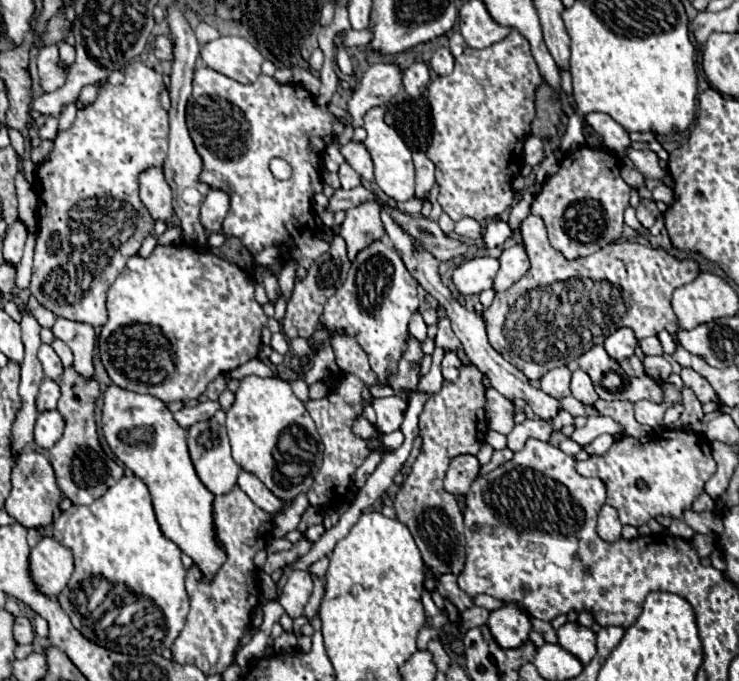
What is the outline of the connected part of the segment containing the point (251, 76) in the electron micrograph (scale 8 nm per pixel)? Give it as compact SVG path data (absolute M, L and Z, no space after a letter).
M220 37L210 41L202 47L200 57L210 69L238 83L254 83L264 63L260 51L242 37Z

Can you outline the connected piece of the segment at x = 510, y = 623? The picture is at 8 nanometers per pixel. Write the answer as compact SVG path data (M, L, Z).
M506 603L492 611L486 625L502 649L516 649L518 645L524 645L532 631L528 615L516 603Z

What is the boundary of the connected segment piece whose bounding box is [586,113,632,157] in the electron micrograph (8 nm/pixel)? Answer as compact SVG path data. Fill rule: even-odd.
M588 113L586 123L596 129L596 133L602 137L602 141L610 153L614 153L616 157L626 155L626 149L632 145L632 141L628 137L628 131L622 125L618 125L610 115Z

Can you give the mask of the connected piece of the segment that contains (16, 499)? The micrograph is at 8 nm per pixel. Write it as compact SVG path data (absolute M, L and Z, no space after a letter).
M26 449L18 459L16 465L12 469L12 491L8 495L8 499L4 501L4 509L10 517L14 517L20 525L24 527L46 527L52 523L52 513L60 503L60 489L56 485L54 479L54 469L50 465L50 461L46 459L46 455L38 453L36 449Z

